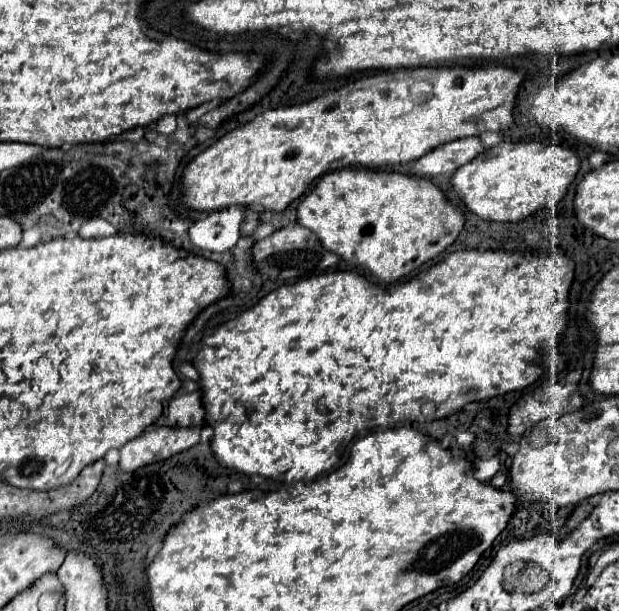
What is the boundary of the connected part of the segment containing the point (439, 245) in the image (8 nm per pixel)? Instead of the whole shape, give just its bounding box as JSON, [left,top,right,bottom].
[297,167,463,283]

